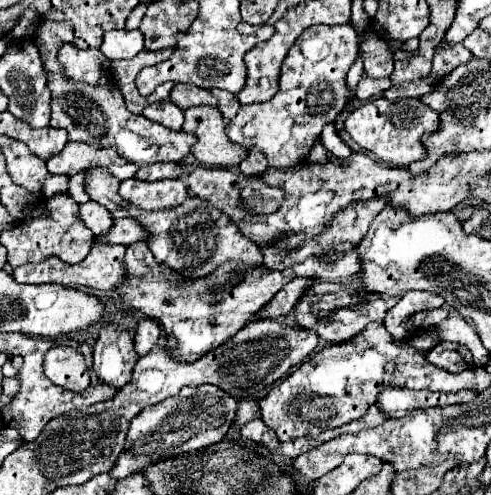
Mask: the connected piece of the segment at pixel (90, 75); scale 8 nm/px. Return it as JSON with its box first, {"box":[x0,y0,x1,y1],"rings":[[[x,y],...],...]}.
{"box":[57,43,109,85],"rings":[[[63,43],[57,53],[63,75],[75,83],[99,85],[101,75],[109,69],[109,59],[101,51],[81,51],[71,43]]]}

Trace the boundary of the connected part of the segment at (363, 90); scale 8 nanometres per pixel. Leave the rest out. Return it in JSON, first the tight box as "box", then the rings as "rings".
{"box":[357,77,391,101],"rings":[[[363,77],[357,85],[357,99],[359,101],[369,101],[369,99],[377,99],[381,97],[381,93],[385,89],[391,87],[391,81],[389,79],[369,79],[369,77]]]}

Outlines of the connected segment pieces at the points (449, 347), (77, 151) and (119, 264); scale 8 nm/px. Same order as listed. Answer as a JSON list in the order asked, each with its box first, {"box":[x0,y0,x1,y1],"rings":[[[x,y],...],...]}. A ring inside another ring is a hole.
[{"box":[429,343,473,373],"rings":[[[439,343],[429,351],[429,361],[449,373],[461,373],[473,367],[473,355],[461,343]]]},{"box":[47,143,137,179],"rings":[[[67,143],[65,149],[47,161],[49,173],[75,175],[81,169],[101,167],[117,179],[129,179],[135,175],[137,167],[119,157],[115,149],[97,149],[95,145],[85,143]]]},{"box":[13,241,127,289],"rings":[[[97,241],[97,243],[93,243],[85,261],[81,261],[77,265],[69,265],[69,263],[61,261],[59,257],[51,255],[37,265],[29,263],[29,265],[17,267],[13,271],[13,277],[17,283],[59,283],[65,287],[83,285],[83,287],[93,287],[93,289],[115,289],[127,281],[127,271],[125,271],[123,259],[125,259],[125,245],[111,245],[111,243]]]}]

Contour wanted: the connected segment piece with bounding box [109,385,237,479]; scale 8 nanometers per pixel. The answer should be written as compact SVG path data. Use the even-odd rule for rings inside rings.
M199 385L199 387L185 387L181 389L181 393L169 397L167 401L143 409L131 421L125 439L125 449L113 463L109 477L125 479L131 473L143 471L149 465L155 465L169 457L193 453L213 443L219 443L231 427L231 421L235 417L235 407L237 401L227 393L221 393L221 389L217 389L215 385Z

